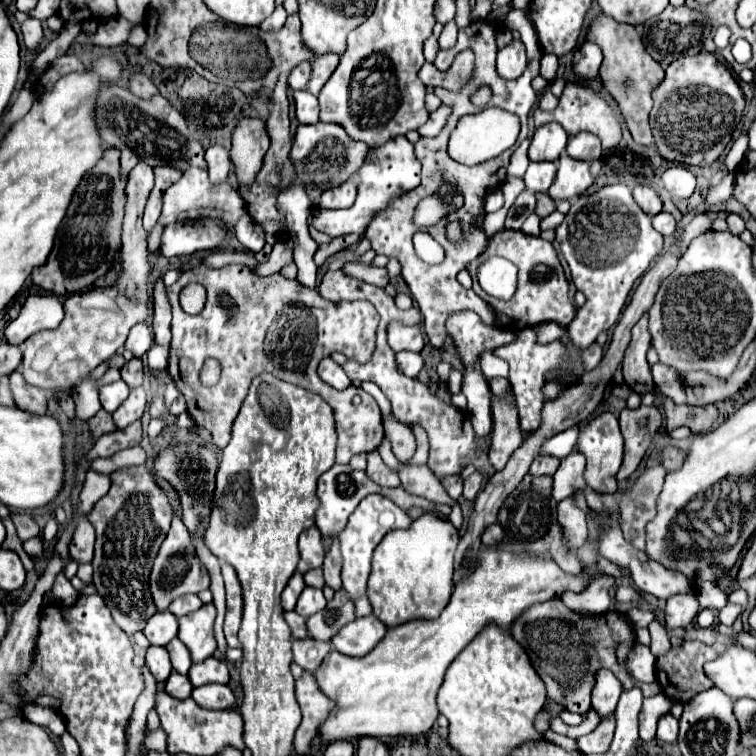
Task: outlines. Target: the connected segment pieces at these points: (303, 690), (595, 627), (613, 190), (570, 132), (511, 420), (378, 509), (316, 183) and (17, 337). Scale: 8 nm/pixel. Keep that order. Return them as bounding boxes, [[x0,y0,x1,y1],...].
[[295,678,333,754],[509,598,661,714],[557,186,663,350],[533,84,621,150],[491,390,523,470],[339,494,413,616],[291,124,369,188],[5,294,63,346]]

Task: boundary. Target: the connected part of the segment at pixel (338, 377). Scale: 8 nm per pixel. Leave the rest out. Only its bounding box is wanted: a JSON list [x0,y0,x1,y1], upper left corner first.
[319,358,351,390]

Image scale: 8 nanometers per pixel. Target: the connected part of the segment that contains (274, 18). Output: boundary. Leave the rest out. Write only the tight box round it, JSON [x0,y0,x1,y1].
[259,6,287,30]

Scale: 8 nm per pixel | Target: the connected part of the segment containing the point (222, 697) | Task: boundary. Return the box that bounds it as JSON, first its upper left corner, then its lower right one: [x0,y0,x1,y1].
[191,684,235,710]

